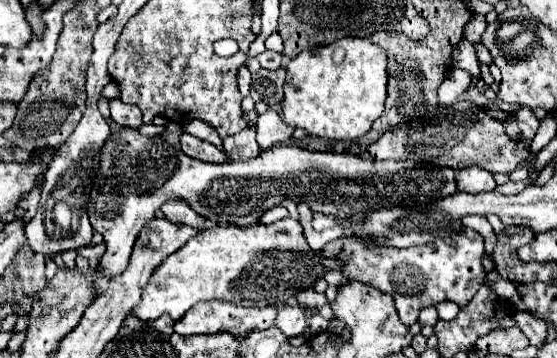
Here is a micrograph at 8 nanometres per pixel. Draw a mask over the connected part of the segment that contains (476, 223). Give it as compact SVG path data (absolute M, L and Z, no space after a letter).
M465 215L465 219L461 219L461 225L465 229L473 229L473 231L481 233L481 237L485 239L485 251L489 251L489 259L493 259L493 247L497 243L497 235L495 235L491 223L483 215Z

